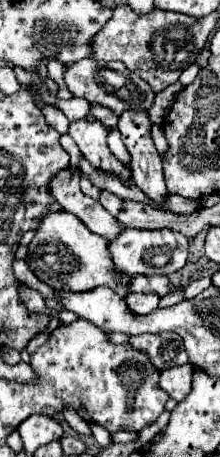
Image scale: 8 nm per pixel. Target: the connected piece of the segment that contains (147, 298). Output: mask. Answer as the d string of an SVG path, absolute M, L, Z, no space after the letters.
M132 293L126 297L126 305L134 315L152 313L158 307L158 295L154 293Z

